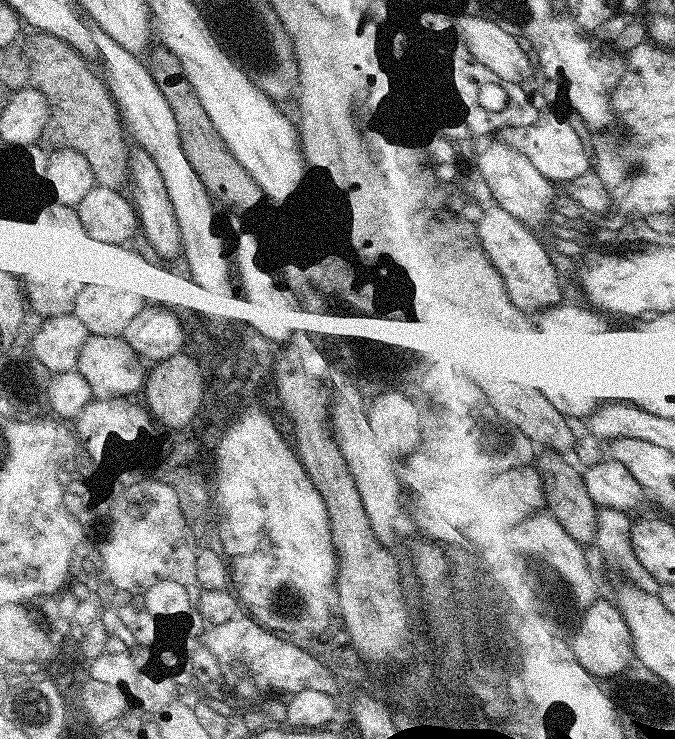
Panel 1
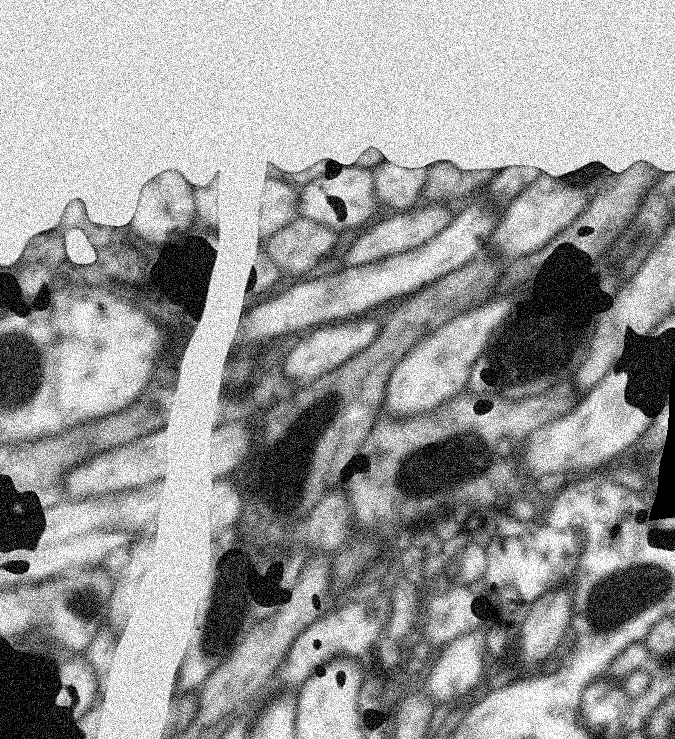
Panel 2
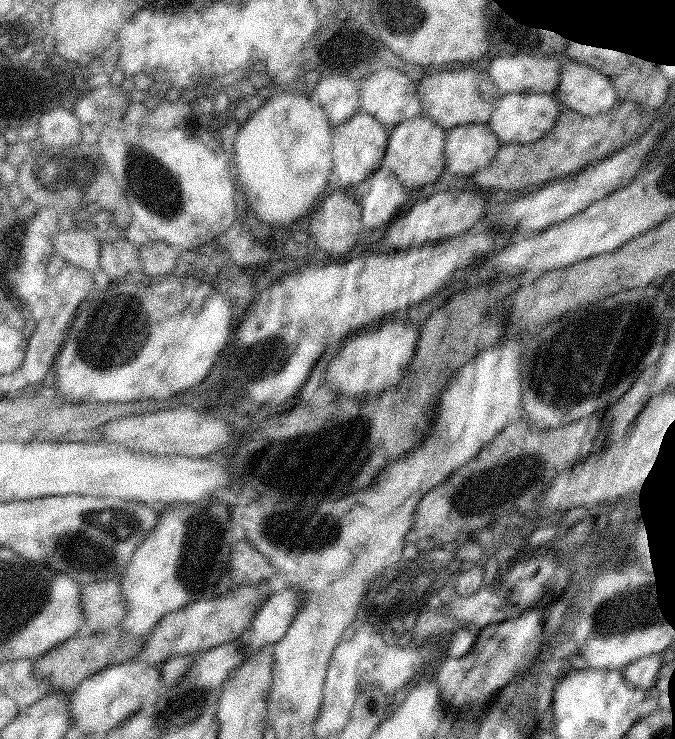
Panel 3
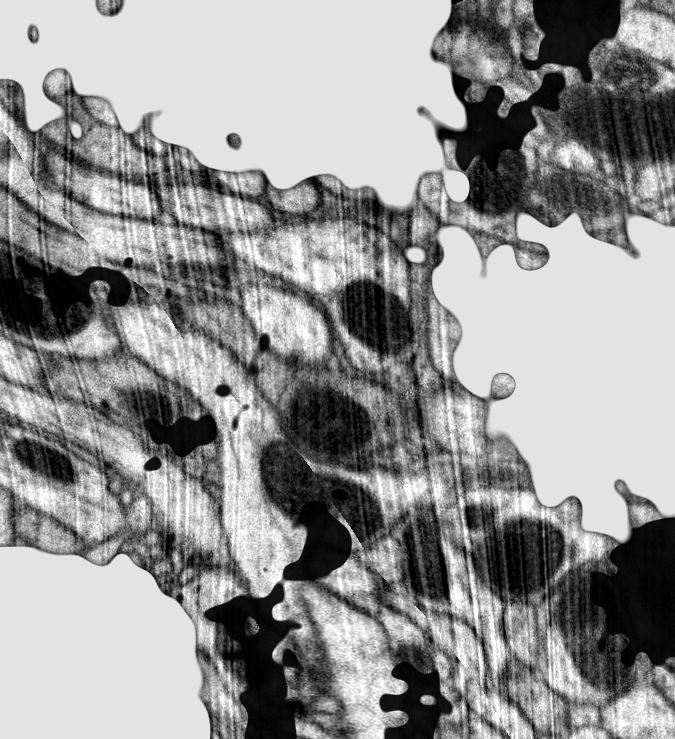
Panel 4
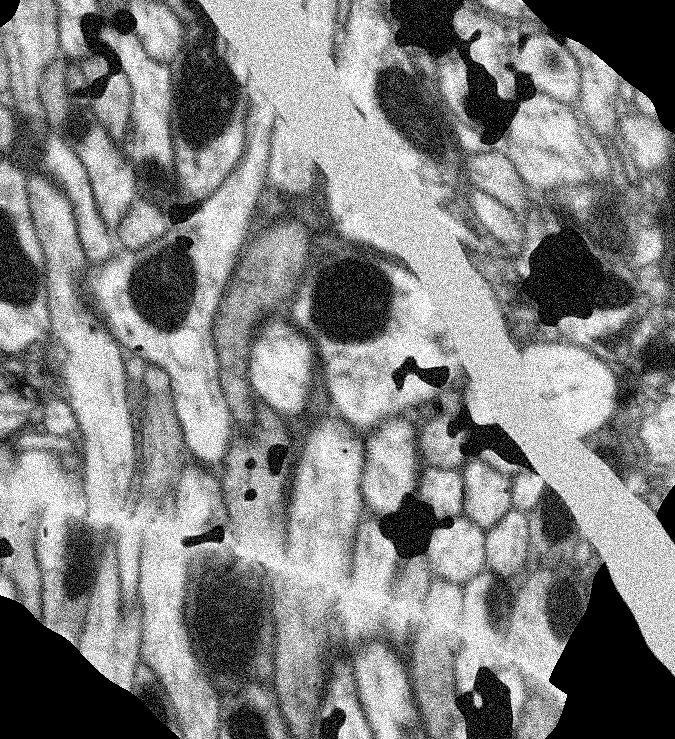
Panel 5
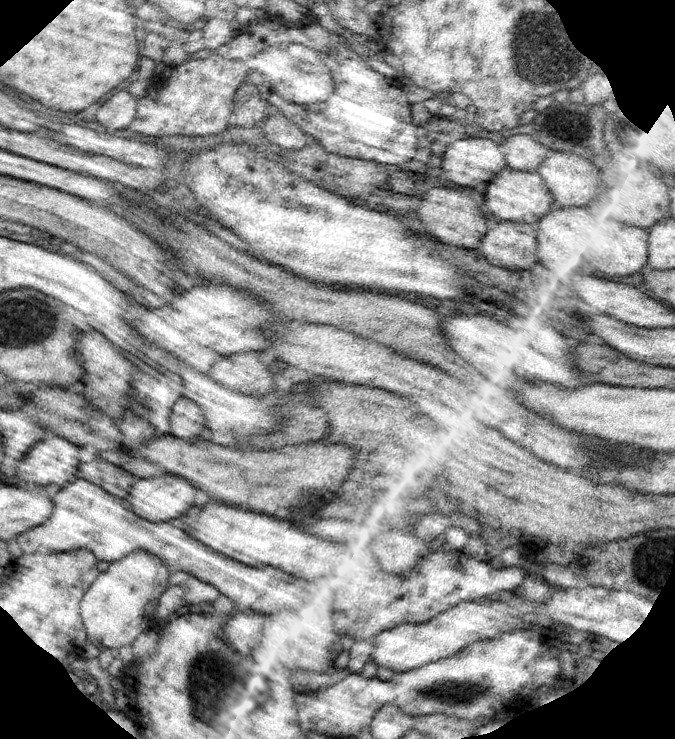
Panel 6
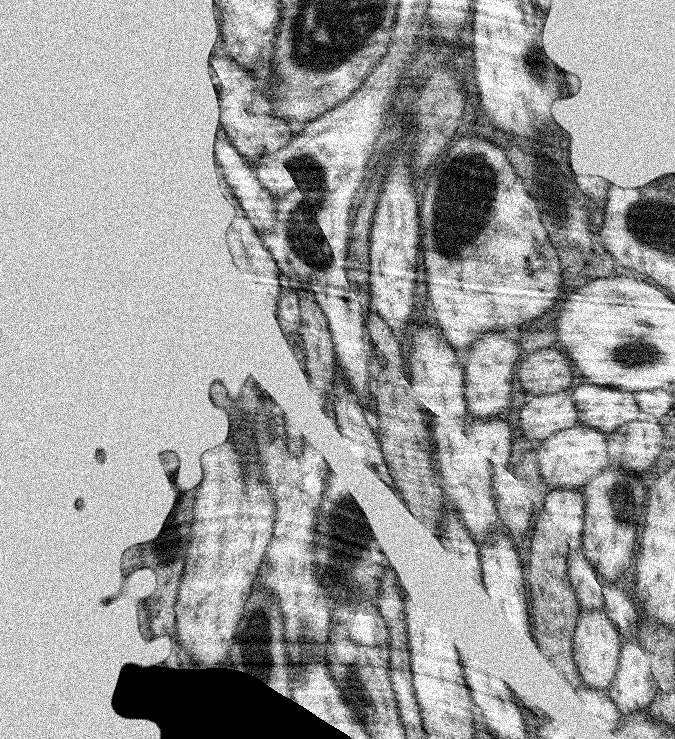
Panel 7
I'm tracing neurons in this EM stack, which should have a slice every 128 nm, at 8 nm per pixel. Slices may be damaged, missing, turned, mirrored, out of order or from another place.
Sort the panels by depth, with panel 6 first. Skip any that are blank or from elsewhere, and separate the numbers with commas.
6, 1, 2, 3, 4, 5, 7

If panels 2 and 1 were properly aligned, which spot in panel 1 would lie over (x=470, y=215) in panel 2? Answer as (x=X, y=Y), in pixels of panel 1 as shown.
(x=150, y=141)

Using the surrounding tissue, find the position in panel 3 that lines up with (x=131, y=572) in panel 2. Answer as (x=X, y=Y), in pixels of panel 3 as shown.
(x=151, y=516)

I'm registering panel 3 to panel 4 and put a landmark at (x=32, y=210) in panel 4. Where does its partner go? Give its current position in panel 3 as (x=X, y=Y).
(x=559, y=270)

